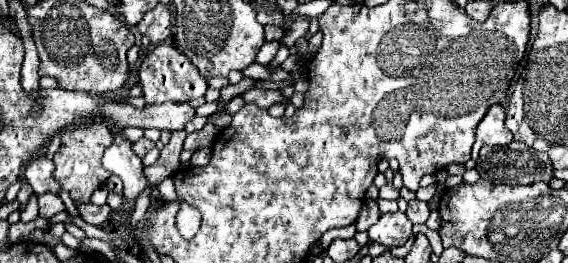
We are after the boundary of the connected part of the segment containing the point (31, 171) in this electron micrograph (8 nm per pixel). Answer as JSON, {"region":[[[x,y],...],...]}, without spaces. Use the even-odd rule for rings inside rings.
{"region":[[[39,156],[39,158],[35,158],[35,160],[25,168],[25,174],[23,174],[23,176],[27,178],[27,182],[31,184],[31,188],[33,188],[37,194],[47,194],[47,192],[59,194],[59,192],[61,192],[61,186],[53,180],[51,172],[53,172],[53,162],[51,162],[51,158]]]}

